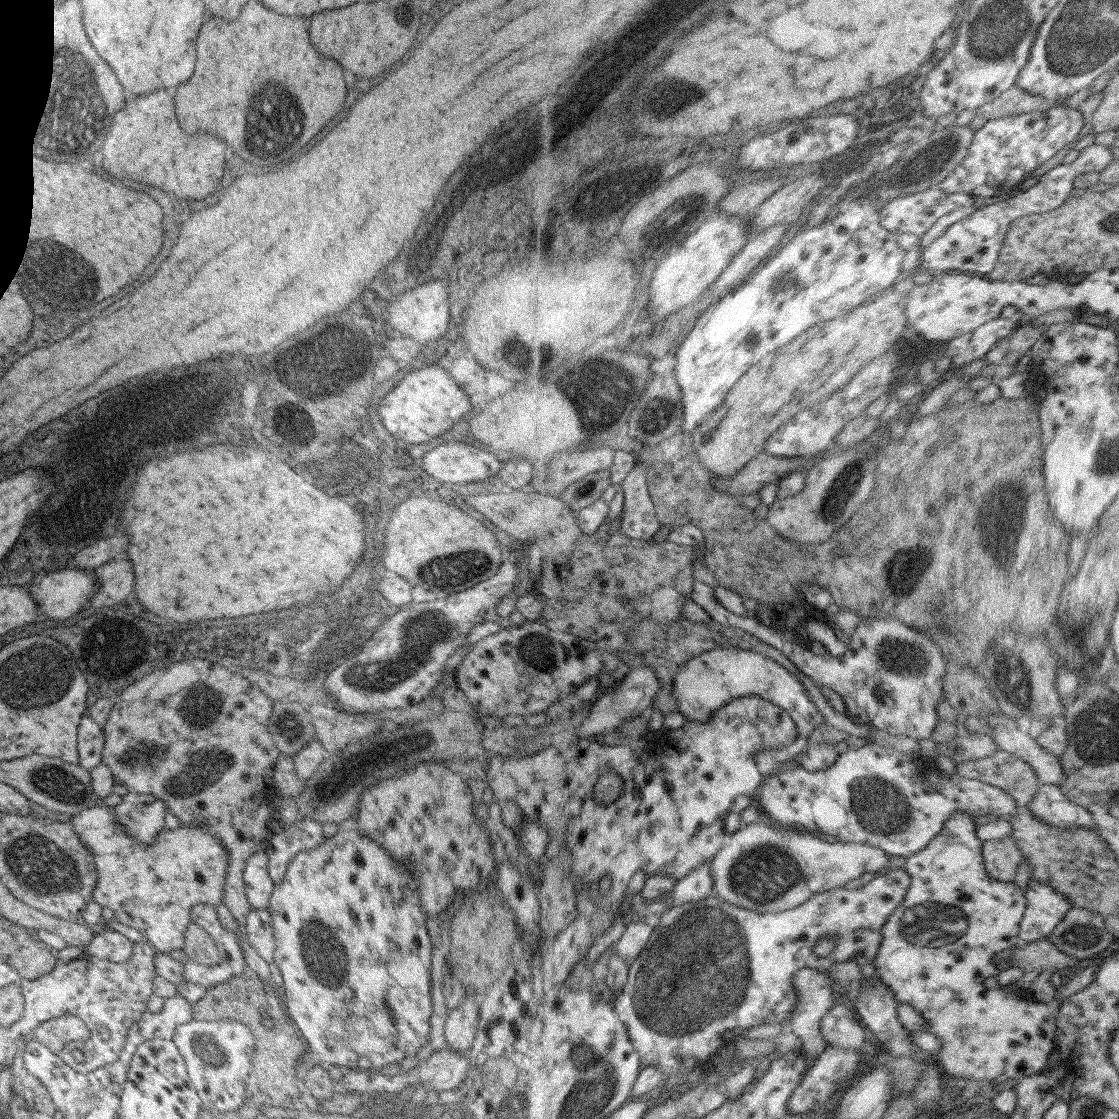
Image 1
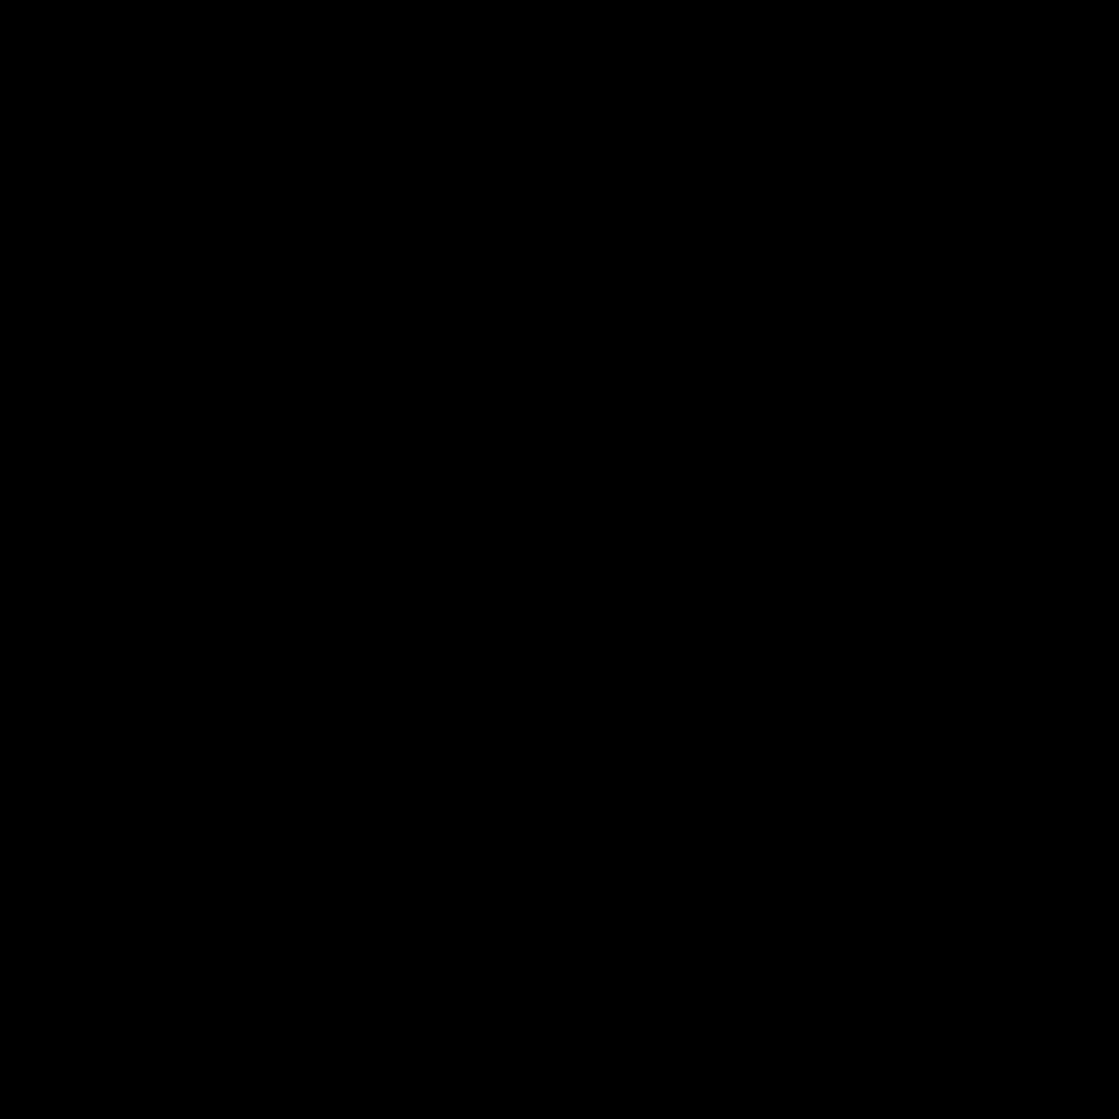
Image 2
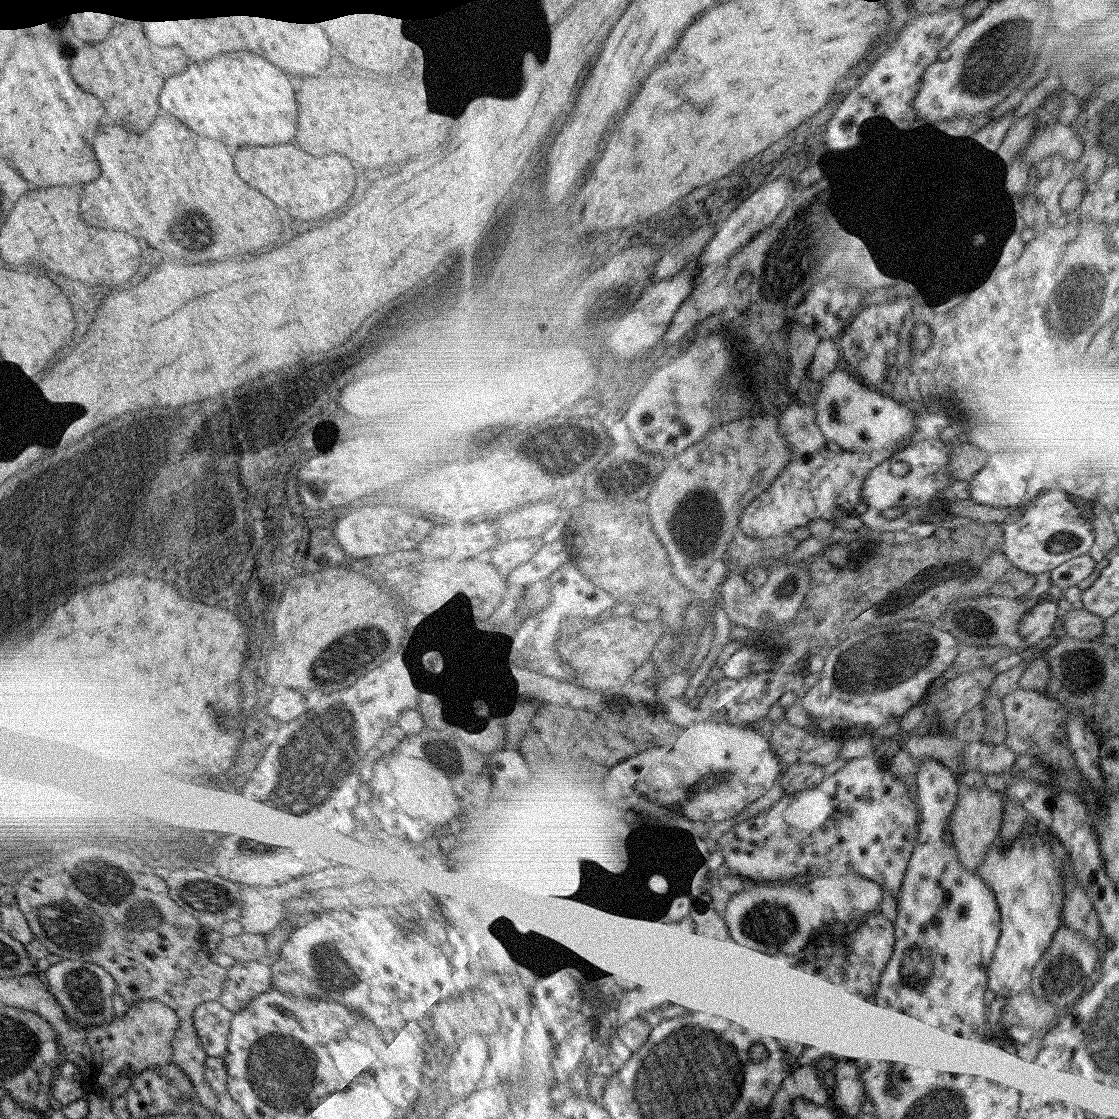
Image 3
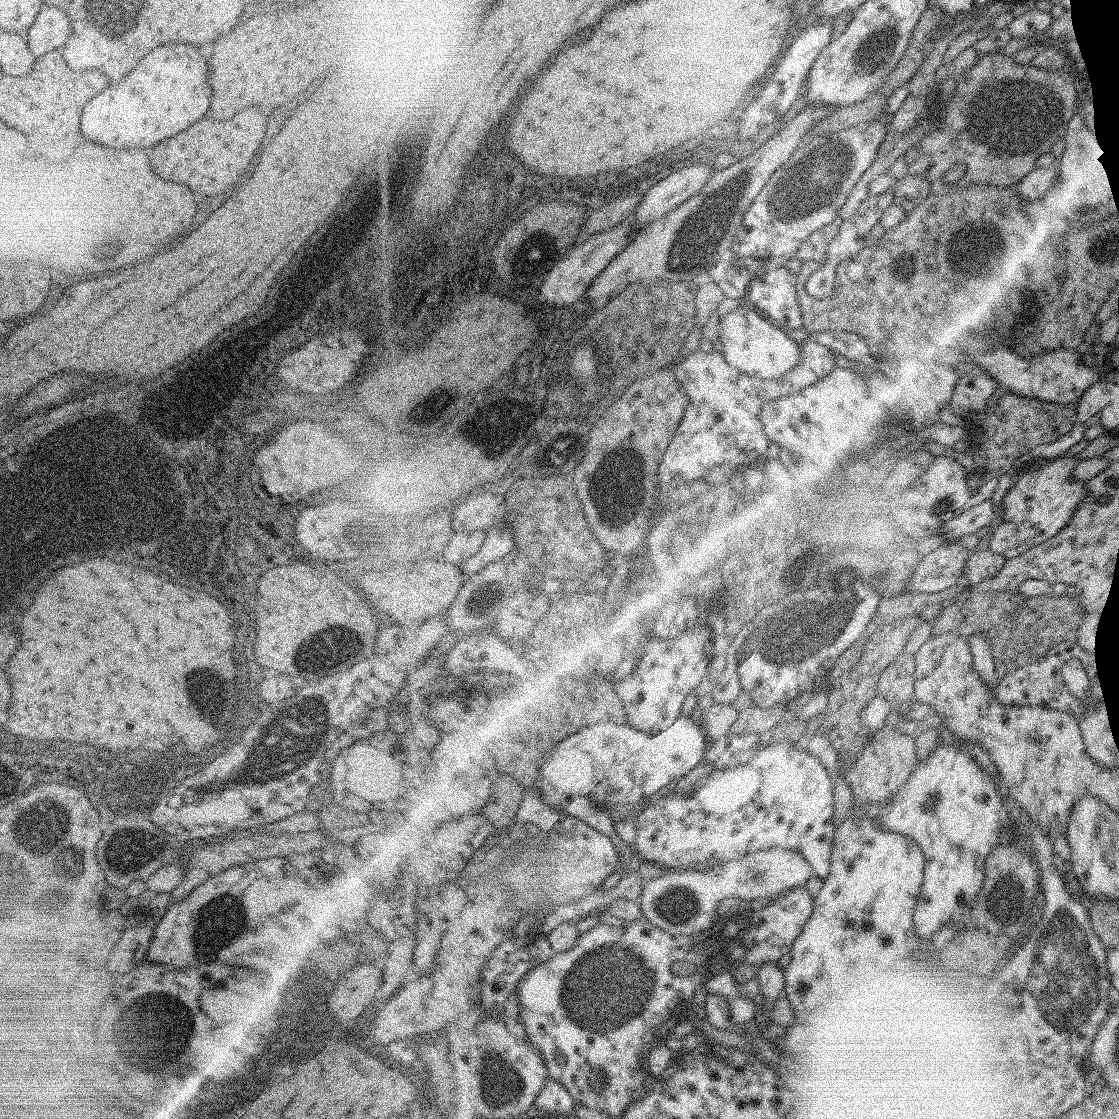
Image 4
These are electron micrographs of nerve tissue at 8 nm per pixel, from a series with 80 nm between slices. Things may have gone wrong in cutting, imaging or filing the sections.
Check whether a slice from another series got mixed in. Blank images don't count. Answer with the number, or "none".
none

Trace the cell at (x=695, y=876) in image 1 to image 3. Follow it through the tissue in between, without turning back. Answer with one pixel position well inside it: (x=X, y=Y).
(x=712, y=929)

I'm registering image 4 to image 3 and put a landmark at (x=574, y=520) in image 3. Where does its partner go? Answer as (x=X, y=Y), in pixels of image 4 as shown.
(x=507, y=507)

